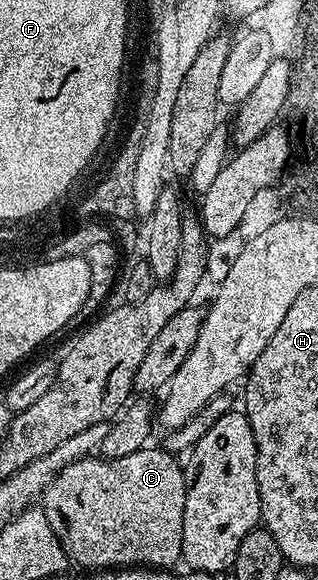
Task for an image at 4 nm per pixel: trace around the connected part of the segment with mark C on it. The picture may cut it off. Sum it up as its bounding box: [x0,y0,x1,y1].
[44,446,187,564]

